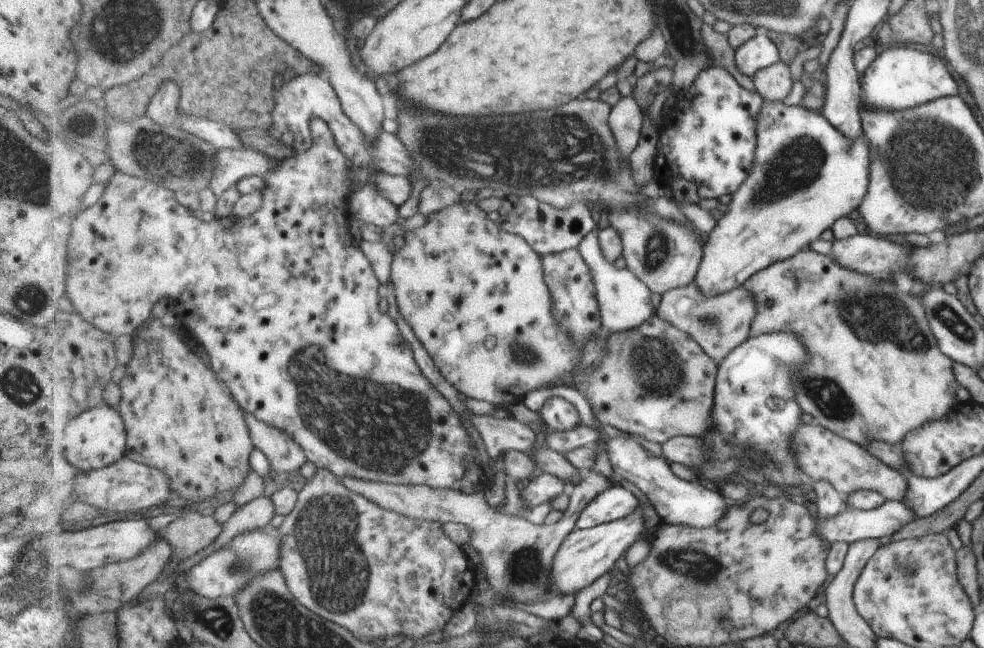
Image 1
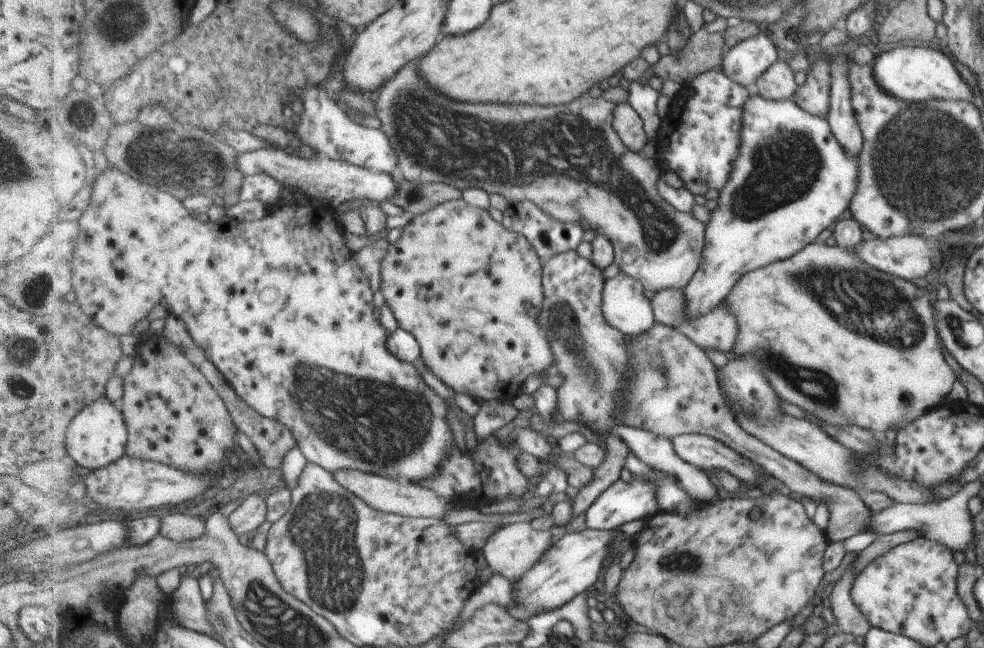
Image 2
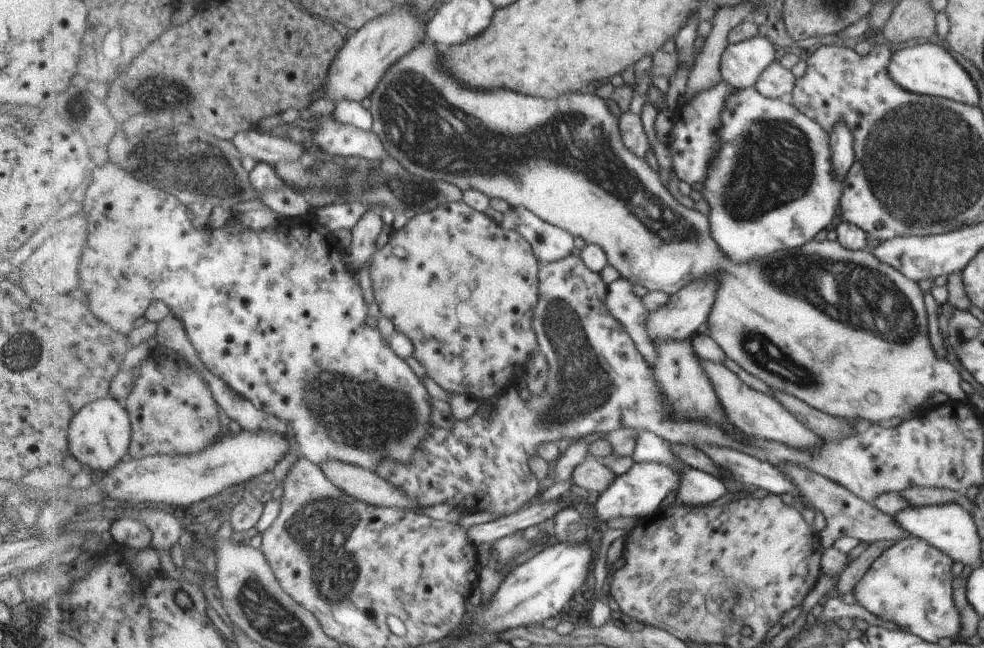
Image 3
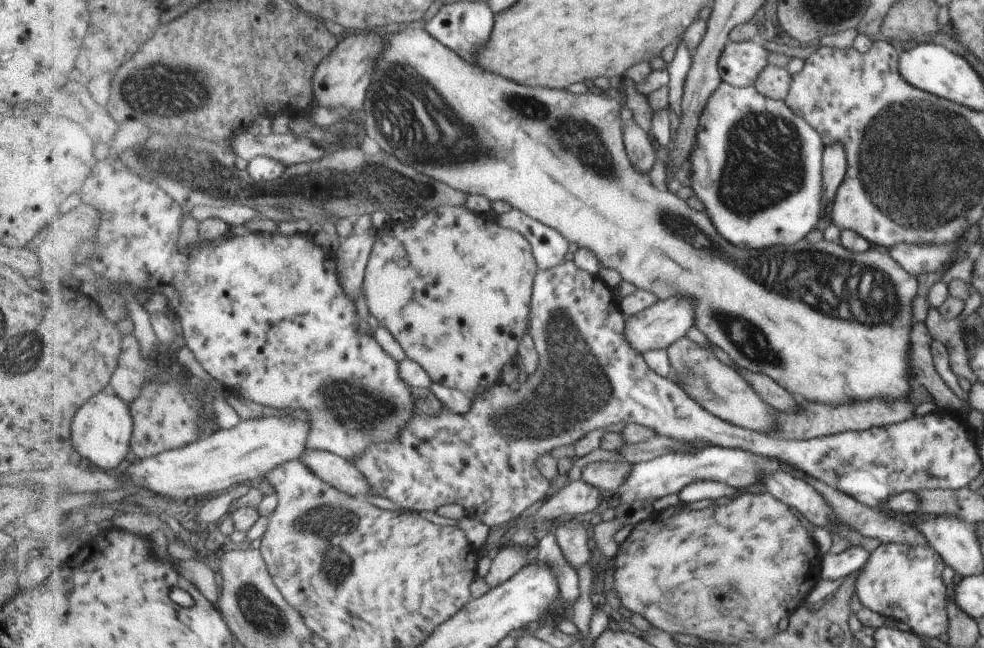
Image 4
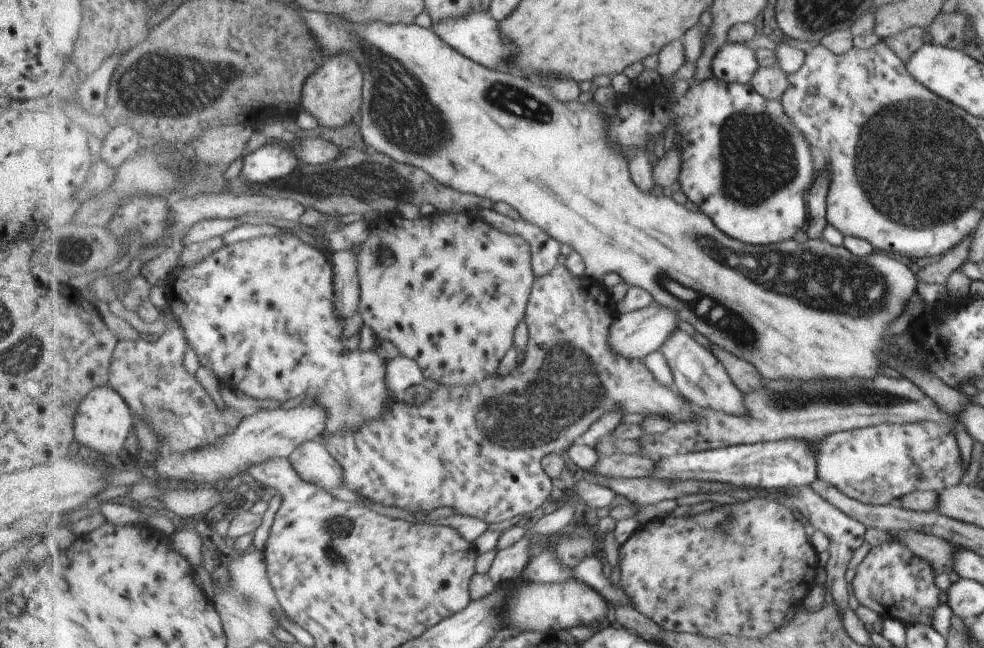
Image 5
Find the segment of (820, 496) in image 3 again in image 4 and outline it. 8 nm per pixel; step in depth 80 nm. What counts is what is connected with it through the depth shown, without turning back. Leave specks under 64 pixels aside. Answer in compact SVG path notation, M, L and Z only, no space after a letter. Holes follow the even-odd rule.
M806 476L803 480L815 487L815 490L827 501L827 504L829 504L844 525L851 527L851 530L859 531L862 536L877 538L881 543L899 543L911 546L925 544L920 532L915 527L897 522L895 519L888 517L881 508L877 510L877 508L859 504L859 501L856 501L854 498L827 486L827 484L813 477Z

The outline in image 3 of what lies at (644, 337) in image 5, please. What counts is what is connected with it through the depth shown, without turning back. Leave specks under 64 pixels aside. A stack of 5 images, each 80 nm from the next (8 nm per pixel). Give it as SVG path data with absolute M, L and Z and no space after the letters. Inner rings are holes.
M706 277L701 281L688 284L679 292L673 293L670 299L659 309L650 312L646 318L646 331L654 345L664 345L671 341L687 341L700 332L709 318L713 308L713 294L716 296L716 279Z

